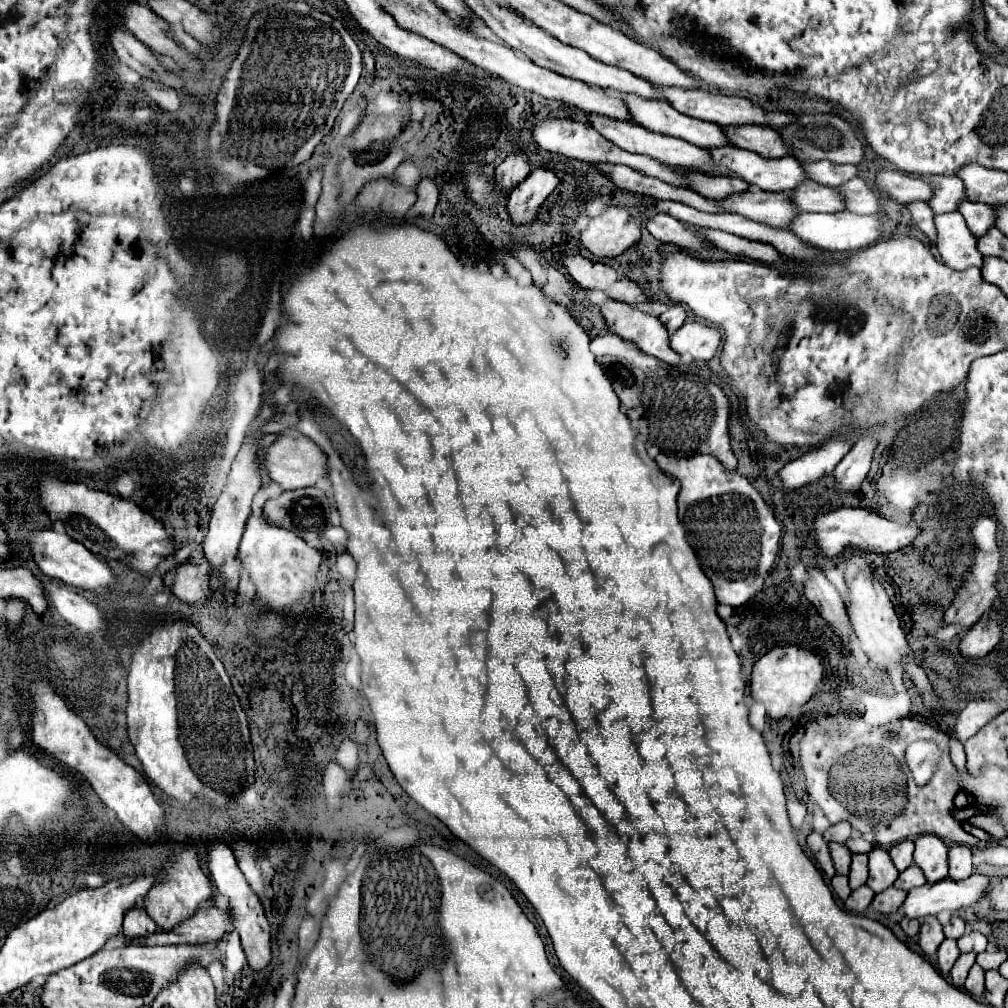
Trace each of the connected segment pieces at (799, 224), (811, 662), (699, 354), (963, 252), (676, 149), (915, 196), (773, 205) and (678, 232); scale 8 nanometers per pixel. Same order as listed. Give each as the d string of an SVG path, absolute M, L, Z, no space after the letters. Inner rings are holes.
M838 211L838 213L800 213L790 221L786 229L792 231L804 243L820 249L856 251L874 243L880 235L880 227L882 227L882 221L878 215L856 215L850 211Z
M784 645L770 649L764 657L754 663L752 681L750 681L750 695L752 699L760 701L766 707L768 717L782 719L790 707L804 705L820 687L822 683L822 661L814 653L796 647Z
M696 321L684 323L672 337L670 347L678 355L690 355L696 361L708 361L714 357L720 345L720 333Z
M958 211L934 215L934 225L938 231L936 249L950 269L964 271L972 265L982 267L982 255L976 249L976 239L968 233L968 227Z
M586 113L588 123L602 133L606 139L614 141L618 147L622 147L624 151L630 153L640 153L640 155L648 155L648 157L656 157L656 161L664 161L664 165L672 165L674 169L684 169L684 171L692 171L692 169L702 169L704 165L714 165L714 161L708 157L706 149L700 149L688 141L676 139L676 137L668 137L662 133L652 133L648 129L644 129L642 125L636 125L632 121L622 121L622 119L612 119L606 115L596 115L596 113Z
M890 169L878 171L874 185L882 195L888 195L900 203L928 201L932 197L932 189L926 179L898 173L898 171L890 171Z
M760 189L732 193L720 199L718 205L728 213L738 213L742 217L748 217L750 221L758 221L770 227L788 225L792 213L798 213L798 209L784 193L768 193Z
M656 213L652 217L646 219L646 229L650 231L650 235L654 235L656 239L664 241L664 243L674 243L686 251L692 251L696 255L702 255L706 253L706 245L700 237L696 237L694 231L688 229L686 223L670 217L670 215L664 215L664 213Z

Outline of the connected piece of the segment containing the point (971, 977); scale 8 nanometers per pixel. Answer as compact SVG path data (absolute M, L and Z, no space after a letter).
M972 965L964 987L972 997L980 997L984 993L984 969L980 969L980 965Z

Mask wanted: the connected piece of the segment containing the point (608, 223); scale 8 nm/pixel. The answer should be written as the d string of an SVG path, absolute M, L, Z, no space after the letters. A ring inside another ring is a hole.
M608 207L602 215L592 217L588 223L588 229L582 231L580 243L596 257L618 257L622 255L628 247L632 247L640 239L640 227L642 227L644 217L640 217L638 211L630 207Z

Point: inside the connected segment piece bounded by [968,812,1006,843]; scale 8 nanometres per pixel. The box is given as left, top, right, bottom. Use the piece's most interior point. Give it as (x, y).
(986, 822)

